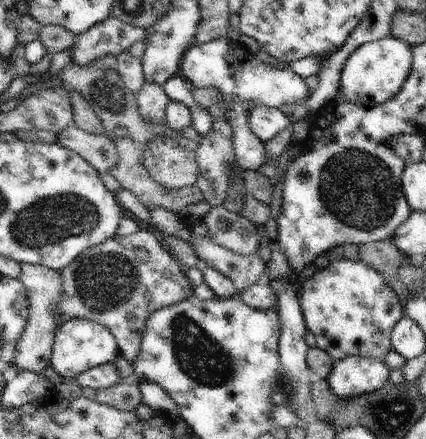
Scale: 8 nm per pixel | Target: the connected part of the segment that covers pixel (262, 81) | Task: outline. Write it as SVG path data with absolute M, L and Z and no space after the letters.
M220 37L206 44L190 46L182 57L179 75L186 81L201 88L218 87L223 92L223 102L229 102L230 109L225 114L228 122L233 126L233 147L236 164L242 169L257 170L263 167L267 159L267 149L248 126L248 111L251 108L264 105L280 108L284 104L304 104L310 96L304 79L294 73L290 67L283 69L271 68L252 53L249 53L239 41L232 41L229 37Z

